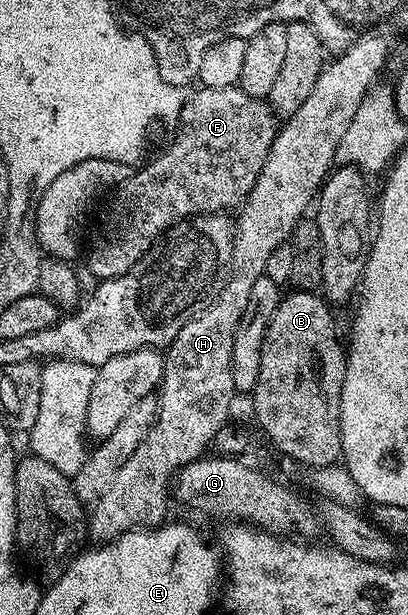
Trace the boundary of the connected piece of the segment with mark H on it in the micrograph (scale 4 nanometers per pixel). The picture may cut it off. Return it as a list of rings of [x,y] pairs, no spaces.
[[[383,29],[364,30],[349,50],[334,56],[324,66],[321,77],[317,77],[317,85],[313,85],[313,93],[309,93],[308,99],[301,104],[301,109],[286,116],[284,123],[287,124],[280,131],[278,128],[269,149],[269,157],[265,157],[261,177],[257,177],[257,185],[253,185],[253,189],[247,194],[238,212],[239,219],[234,220],[233,261],[231,272],[225,281],[225,289],[221,289],[221,293],[201,314],[187,322],[181,333],[177,333],[175,340],[166,348],[163,382],[157,388],[159,412],[156,414],[155,424],[153,429],[149,429],[149,437],[145,437],[145,441],[137,445],[133,457],[129,457],[129,461],[121,465],[113,485],[109,485],[109,489],[105,489],[103,496],[93,505],[89,515],[89,535],[92,540],[95,538],[95,541],[110,541],[136,528],[150,529],[160,526],[168,518],[167,506],[173,503],[175,474],[185,465],[204,458],[214,444],[217,433],[228,426],[231,402],[237,398],[233,385],[233,333],[241,321],[241,313],[245,313],[245,305],[249,305],[249,293],[253,290],[257,277],[264,275],[263,270],[273,249],[288,242],[299,220],[308,214],[313,200],[318,196],[319,188],[336,166],[335,154],[341,137],[345,137],[349,125],[353,125],[353,117],[357,117],[357,109],[361,109],[365,93],[376,86],[378,79],[375,78],[382,73],[383,66],[387,63],[387,54],[391,51],[390,33],[379,30]]]

